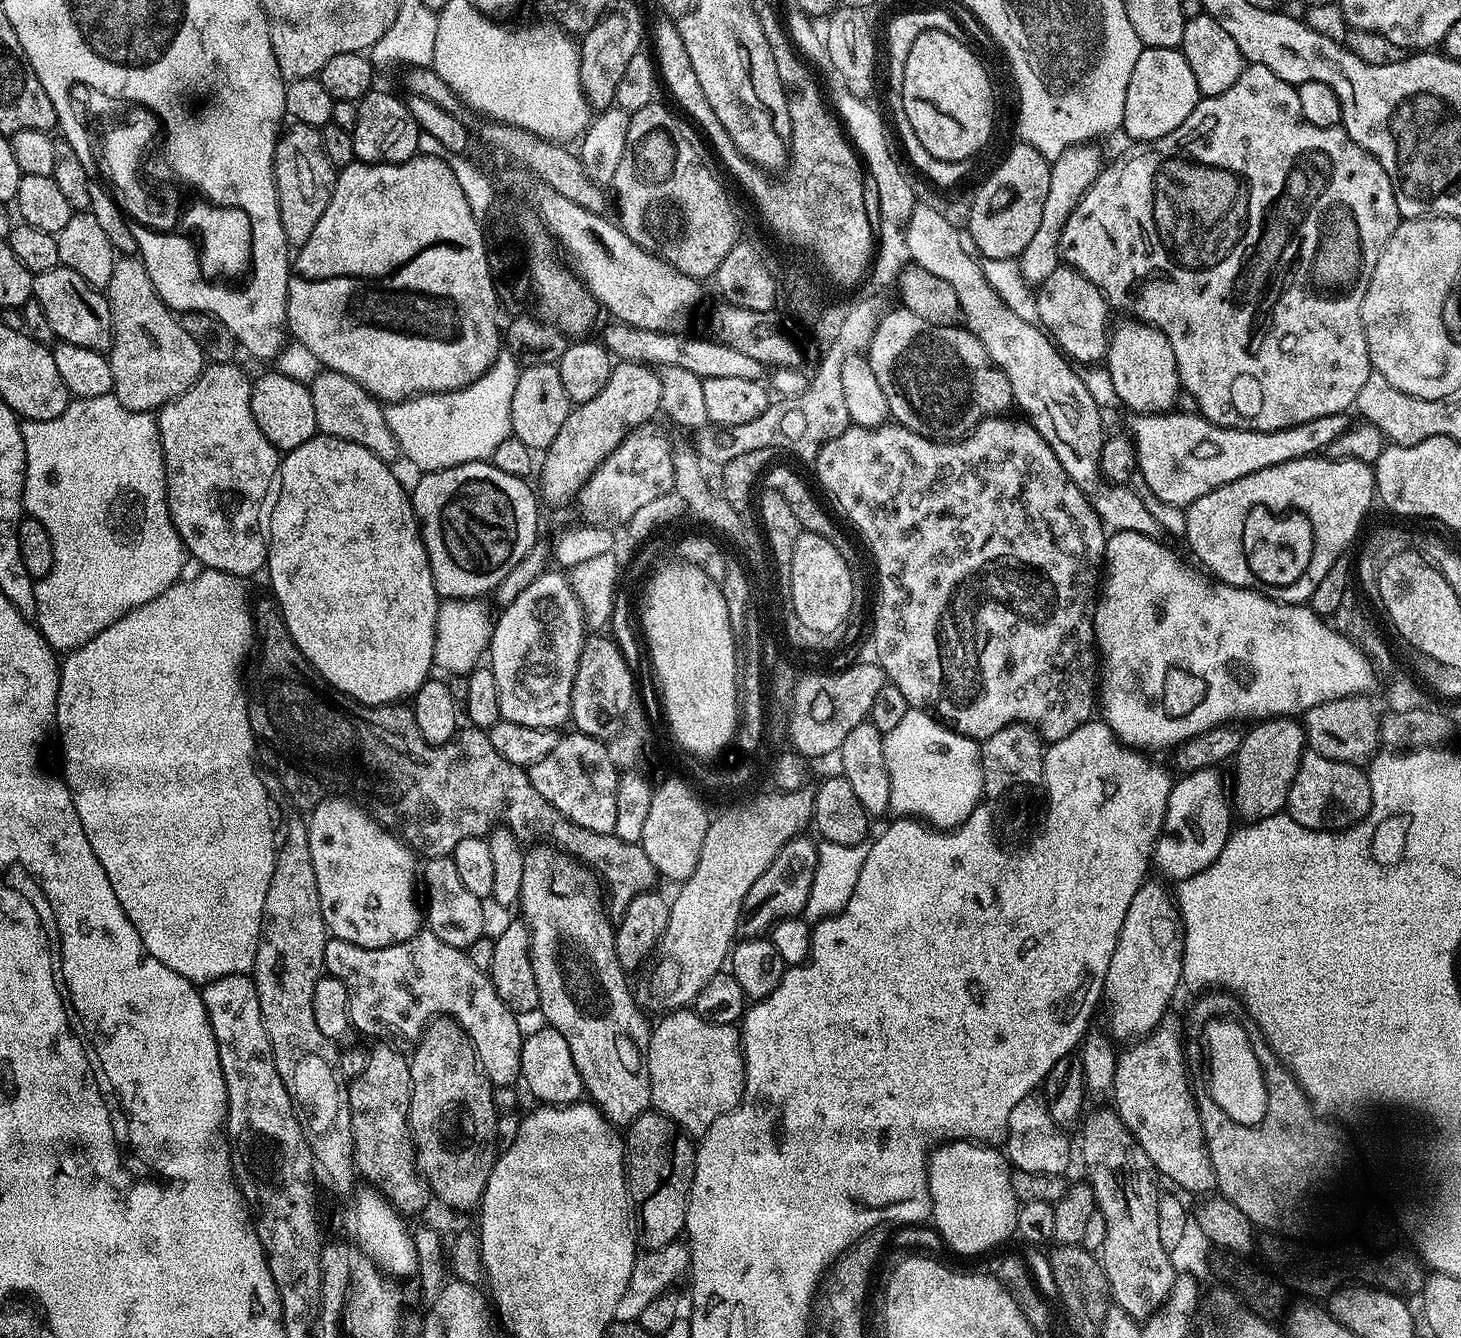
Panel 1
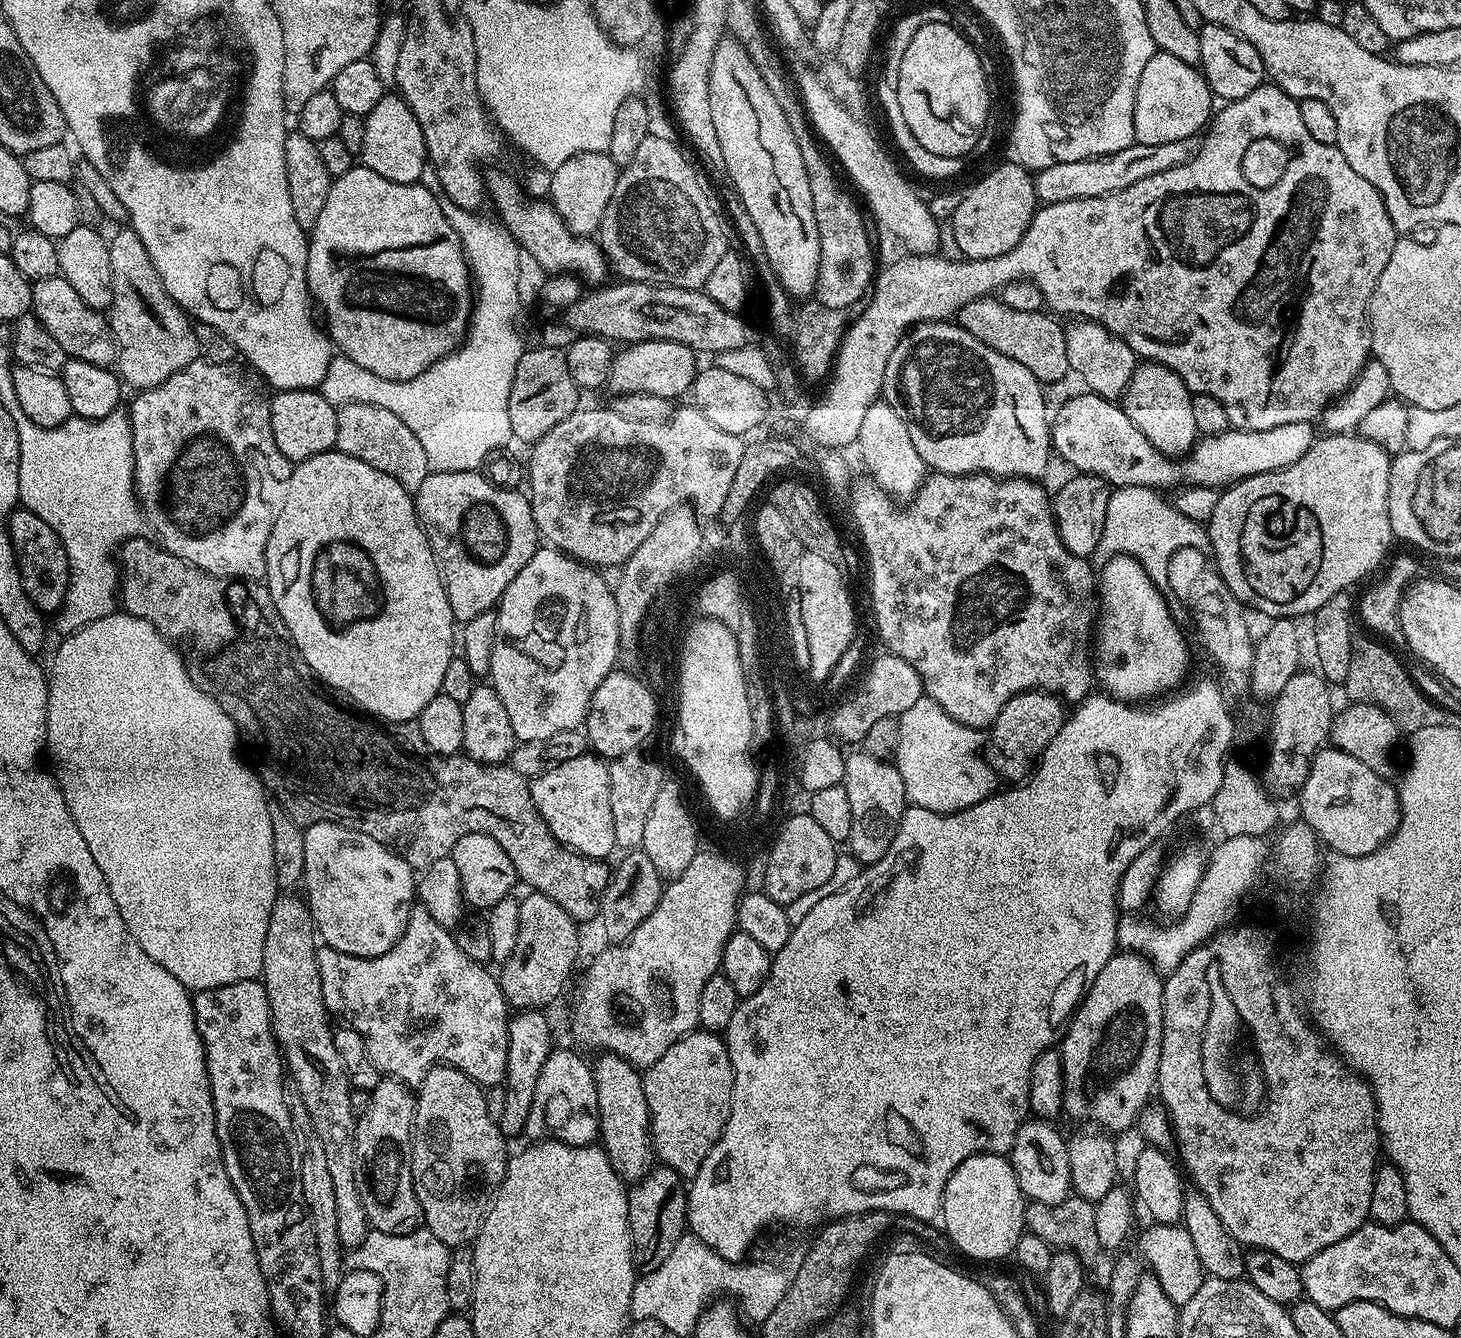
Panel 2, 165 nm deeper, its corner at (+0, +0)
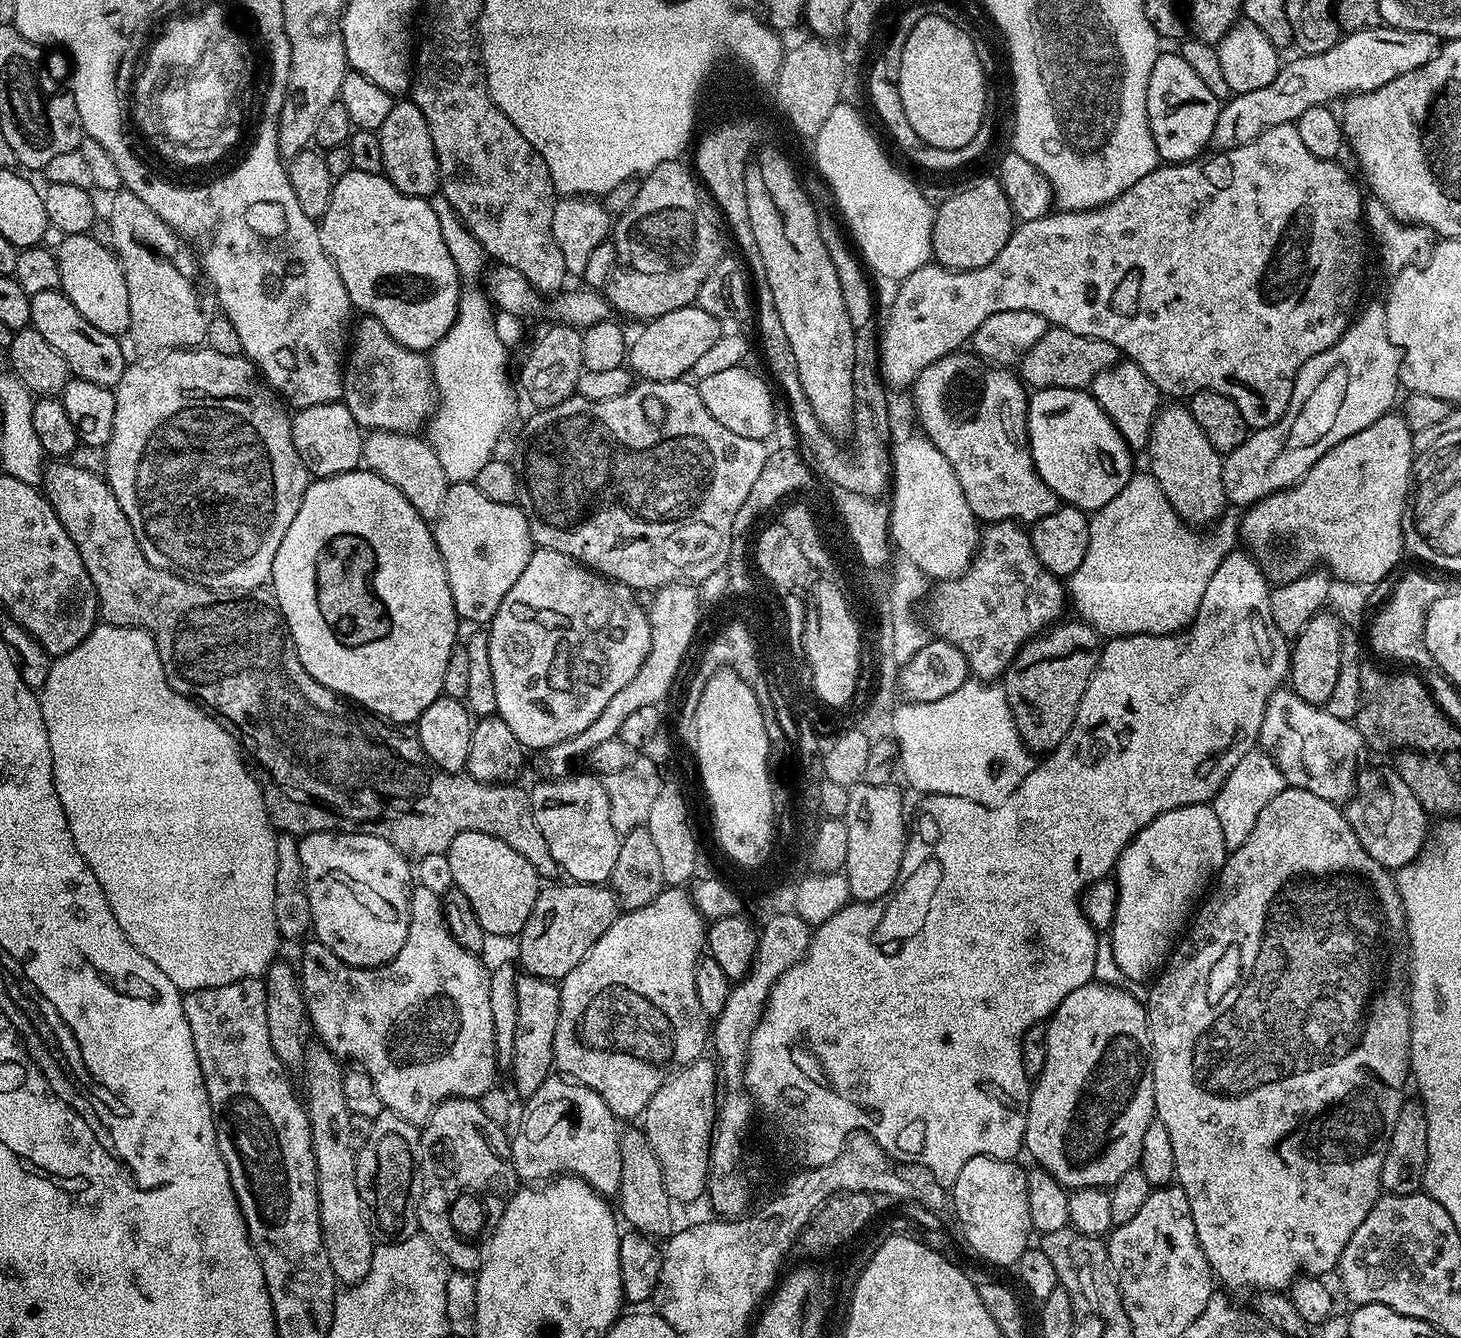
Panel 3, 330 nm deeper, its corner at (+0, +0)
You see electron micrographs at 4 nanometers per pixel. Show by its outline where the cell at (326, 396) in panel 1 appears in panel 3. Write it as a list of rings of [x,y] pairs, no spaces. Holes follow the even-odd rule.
[[[381,428],[369,431],[362,446],[362,464],[367,471],[377,472],[386,478],[390,486],[402,490],[406,502],[410,502],[424,520],[435,521],[442,510],[450,482],[446,478],[446,470],[442,470],[442,462],[438,462],[438,454],[427,439],[410,432],[391,432]]]

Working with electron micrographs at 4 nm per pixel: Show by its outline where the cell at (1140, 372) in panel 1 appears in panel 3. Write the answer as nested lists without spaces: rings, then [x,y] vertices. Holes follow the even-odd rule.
[[[1180,402],[1161,407],[1152,420],[1148,435],[1147,467],[1150,475],[1162,486],[1162,494],[1174,506],[1180,519],[1189,526],[1212,526],[1226,511],[1228,495],[1222,486],[1221,453],[1210,446],[1210,438],[1202,434],[1202,426],[1194,422],[1192,411]],[[1152,467],[1152,468],[1151,468]]]

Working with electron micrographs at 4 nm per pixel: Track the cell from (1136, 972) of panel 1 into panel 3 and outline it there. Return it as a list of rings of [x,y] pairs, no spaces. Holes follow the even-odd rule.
[[[1089,982],[1086,986],[1078,986],[1074,994],[1066,994],[1057,1006],[1046,1024],[1046,1066],[1040,1076],[1035,1077],[1028,1093],[1028,1113],[1026,1114],[1026,1130],[1024,1131],[1023,1151],[1032,1155],[1032,1160],[1037,1169],[1044,1169],[1053,1176],[1065,1190],[1077,1188],[1103,1188],[1116,1184],[1126,1170],[1137,1167],[1142,1154],[1142,1138],[1145,1137],[1146,1128],[1150,1126],[1156,1115],[1154,1102],[1154,1086],[1152,1085],[1152,1061],[1150,1049],[1152,1038],[1148,1035],[1148,1009],[1140,1004],[1128,992],[1116,988],[1115,983],[1101,984]]]

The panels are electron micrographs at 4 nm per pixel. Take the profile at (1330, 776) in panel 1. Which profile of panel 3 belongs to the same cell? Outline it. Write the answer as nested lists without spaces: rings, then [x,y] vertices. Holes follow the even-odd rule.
[[[1361,771],[1356,777],[1356,791],[1347,801],[1346,815],[1354,834],[1358,834],[1358,842],[1362,842],[1362,850],[1389,870],[1412,863],[1430,840],[1430,813],[1414,798],[1414,790],[1402,782],[1399,774],[1392,776],[1391,784],[1380,772]]]

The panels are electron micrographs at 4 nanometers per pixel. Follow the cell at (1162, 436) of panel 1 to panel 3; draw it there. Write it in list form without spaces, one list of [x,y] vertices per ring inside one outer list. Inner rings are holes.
[[[1037,388],[1028,398],[1028,445],[1032,461],[1040,480],[1054,490],[1057,501],[1080,508],[1086,513],[1097,512],[1130,478],[1133,449],[1129,448],[1111,418],[1098,406],[1098,402],[1087,391],[1078,388]]]

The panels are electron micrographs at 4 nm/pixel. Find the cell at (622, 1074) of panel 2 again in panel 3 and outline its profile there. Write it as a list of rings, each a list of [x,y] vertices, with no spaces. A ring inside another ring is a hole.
[[[625,1127],[620,1134],[622,1182],[618,1193],[619,1215],[623,1223],[624,1220],[628,1223],[629,1229],[640,1232],[643,1236],[667,1238],[674,1231],[672,1225],[674,1201],[666,1194],[666,1182],[662,1182],[662,1166],[658,1166],[658,1158],[654,1158],[654,1150],[646,1134],[639,1127],[627,1128]]]

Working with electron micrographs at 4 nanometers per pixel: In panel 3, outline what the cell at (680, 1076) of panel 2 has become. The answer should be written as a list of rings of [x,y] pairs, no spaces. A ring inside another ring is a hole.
[[[701,1058],[679,1069],[652,1095],[642,1113],[642,1131],[654,1150],[654,1158],[658,1158],[658,1166],[662,1166],[666,1194],[677,1205],[694,1203],[705,1195],[708,1186],[712,1133],[718,1111],[718,1068],[709,1060]]]

